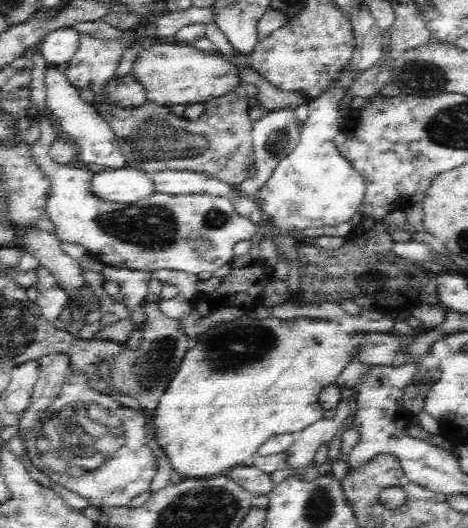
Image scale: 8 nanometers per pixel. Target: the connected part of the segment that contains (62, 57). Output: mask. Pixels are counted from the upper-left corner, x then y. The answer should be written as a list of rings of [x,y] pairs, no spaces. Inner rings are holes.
[[[75,27],[57,28],[46,35],[41,45],[41,54],[49,64],[69,62],[79,51],[82,33]]]

